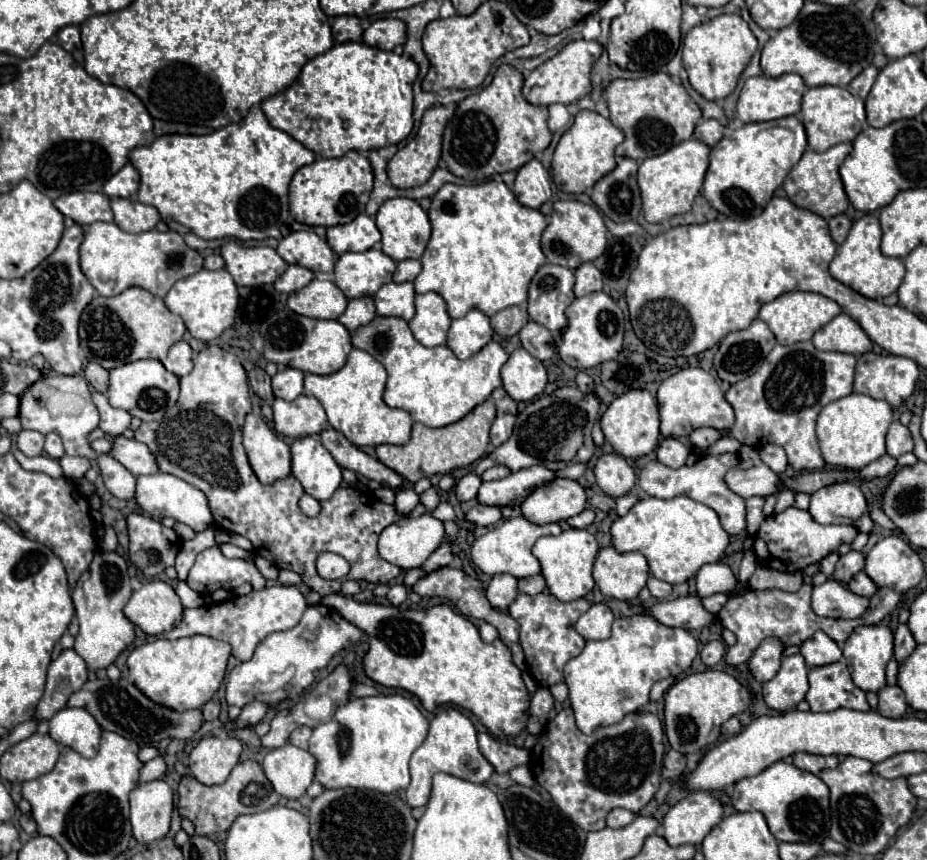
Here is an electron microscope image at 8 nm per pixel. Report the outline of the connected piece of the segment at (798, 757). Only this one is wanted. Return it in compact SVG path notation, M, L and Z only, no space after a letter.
M795 753L795 755L793 755L793 763L795 763L799 769L817 775L817 773L823 771L823 769L833 769L833 767L839 763L839 759L837 759L835 755L821 757L821 755L811 755L811 753Z

